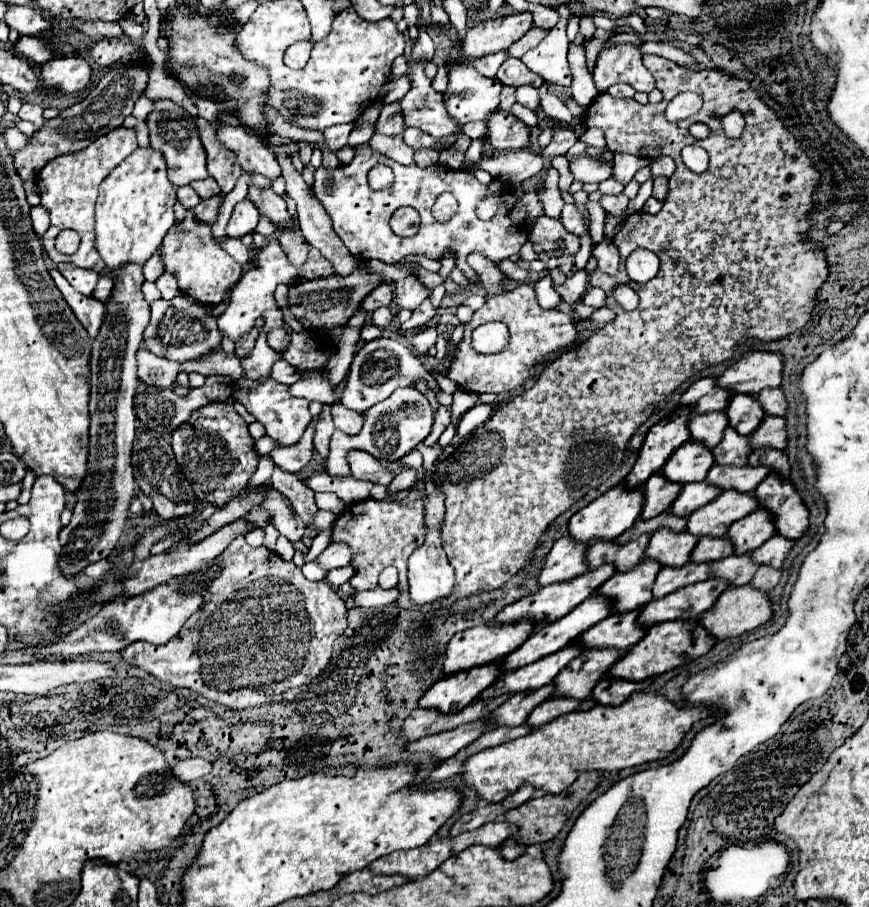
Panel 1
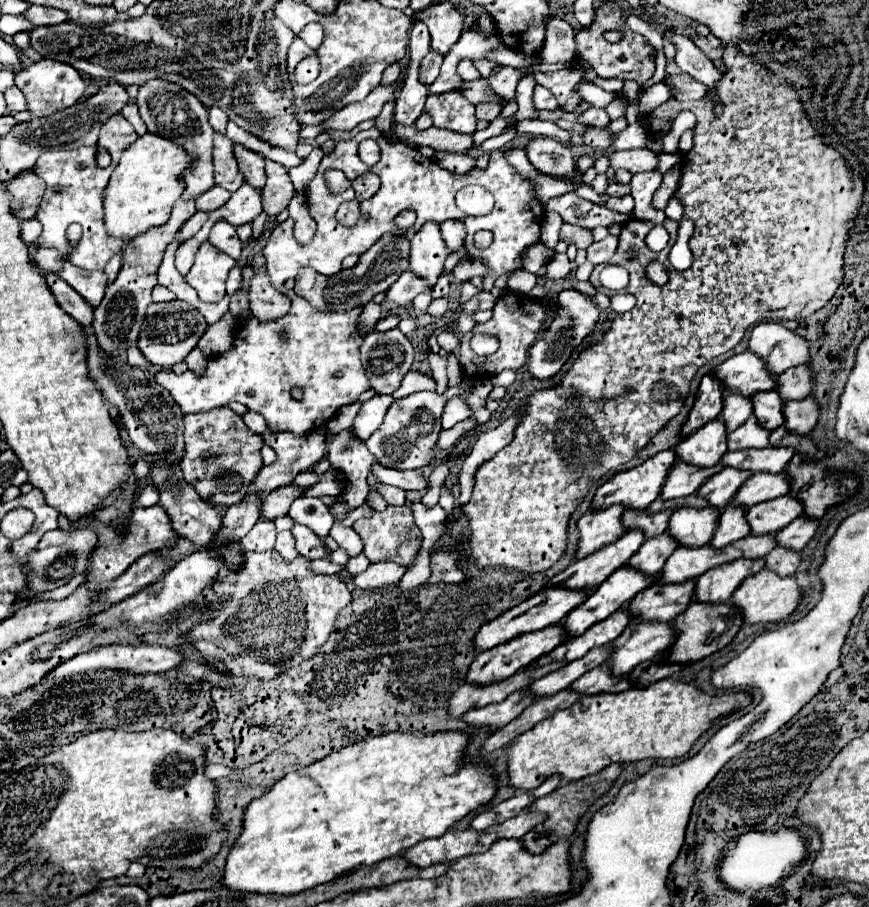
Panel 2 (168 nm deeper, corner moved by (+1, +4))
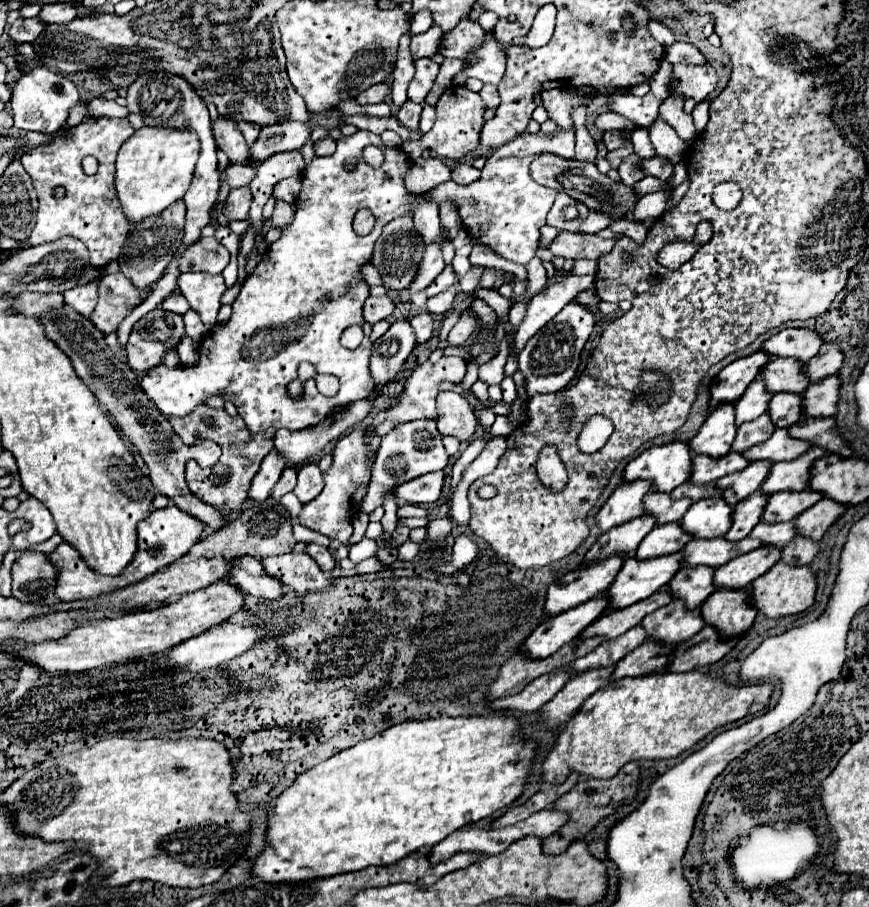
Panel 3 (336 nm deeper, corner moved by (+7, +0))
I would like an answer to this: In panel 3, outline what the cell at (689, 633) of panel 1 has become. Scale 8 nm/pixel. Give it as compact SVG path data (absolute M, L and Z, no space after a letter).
M716 590L700 606L700 614L704 624L712 624L722 640L730 640L744 634L758 612L746 590Z

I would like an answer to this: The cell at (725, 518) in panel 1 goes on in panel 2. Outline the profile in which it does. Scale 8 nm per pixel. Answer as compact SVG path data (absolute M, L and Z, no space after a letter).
M756 472L746 484L738 490L732 506L754 506L790 492L788 474L770 474L770 472Z

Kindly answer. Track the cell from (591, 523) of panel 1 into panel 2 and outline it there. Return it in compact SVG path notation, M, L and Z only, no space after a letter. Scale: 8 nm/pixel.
M670 448L670 450L662 450L658 452L656 456L648 458L646 462L630 468L630 470L622 470L618 472L616 476L612 476L606 484L602 484L592 500L592 508L606 508L606 506L612 506L612 504L624 504L628 508L636 508L636 510L644 510L648 508L658 496L660 496L660 490L662 490L662 484L670 472L670 468L676 464L678 456L676 452Z

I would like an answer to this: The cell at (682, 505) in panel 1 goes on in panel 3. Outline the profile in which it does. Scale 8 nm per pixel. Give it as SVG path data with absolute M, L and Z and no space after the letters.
M754 462L748 464L740 472L732 472L728 476L722 476L716 482L716 490L722 492L722 498L728 506L738 504L740 500L748 498L752 492L760 488L760 484L766 480L770 472L770 462Z

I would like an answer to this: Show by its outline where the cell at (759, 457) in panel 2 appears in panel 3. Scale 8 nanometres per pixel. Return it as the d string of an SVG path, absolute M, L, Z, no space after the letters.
M776 428L770 440L742 452L742 456L748 462L760 462L760 460L790 462L790 460L796 460L798 456L802 456L808 448L810 448L808 442L800 442L796 438L790 438L784 428Z

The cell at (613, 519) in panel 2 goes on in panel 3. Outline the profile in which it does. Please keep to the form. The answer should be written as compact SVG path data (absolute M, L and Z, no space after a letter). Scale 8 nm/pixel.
M644 480L622 484L612 492L612 496L606 500L606 504L598 510L594 516L594 522L598 524L600 532L608 532L614 526L626 524L642 514L642 496L648 492L650 484Z

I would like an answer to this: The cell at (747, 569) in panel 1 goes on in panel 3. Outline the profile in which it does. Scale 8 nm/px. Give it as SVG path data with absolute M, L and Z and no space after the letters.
M760 522L760 524L750 532L750 538L760 540L762 546L784 548L784 546L796 536L796 530L794 530L792 524L794 524L794 522L784 522L784 524L764 524L764 522Z

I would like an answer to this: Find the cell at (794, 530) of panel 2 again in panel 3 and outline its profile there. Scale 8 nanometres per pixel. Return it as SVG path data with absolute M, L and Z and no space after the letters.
M822 498L818 504L814 504L812 508L804 510L796 520L796 534L810 538L812 542L820 542L820 538L824 536L824 532L828 530L828 526L846 510L846 506Z

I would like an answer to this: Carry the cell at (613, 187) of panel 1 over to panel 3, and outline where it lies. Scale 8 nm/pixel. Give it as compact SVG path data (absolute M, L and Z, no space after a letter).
M630 154L622 160L620 168L618 168L618 174L620 174L620 180L628 186L634 186L638 180L644 178L644 172L638 168L638 156L636 154Z

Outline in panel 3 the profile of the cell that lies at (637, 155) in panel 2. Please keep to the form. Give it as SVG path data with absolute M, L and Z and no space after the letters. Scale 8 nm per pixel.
M654 156L654 158L646 158L640 162L640 168L646 176L654 176L658 180L668 180L672 176L672 164L660 156Z

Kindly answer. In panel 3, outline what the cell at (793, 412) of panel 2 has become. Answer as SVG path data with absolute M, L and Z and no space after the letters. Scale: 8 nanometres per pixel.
M828 376L820 384L810 384L802 394L802 414L808 418L828 418L836 414L840 378Z

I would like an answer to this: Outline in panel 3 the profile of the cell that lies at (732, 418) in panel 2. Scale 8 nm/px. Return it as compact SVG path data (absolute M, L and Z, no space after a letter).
M760 380L752 382L744 396L740 396L740 400L734 402L734 410L736 410L736 426L740 426L742 422L750 422L756 420L760 414L766 412L768 408L768 400L772 398L772 394L768 394L764 390L764 384Z

